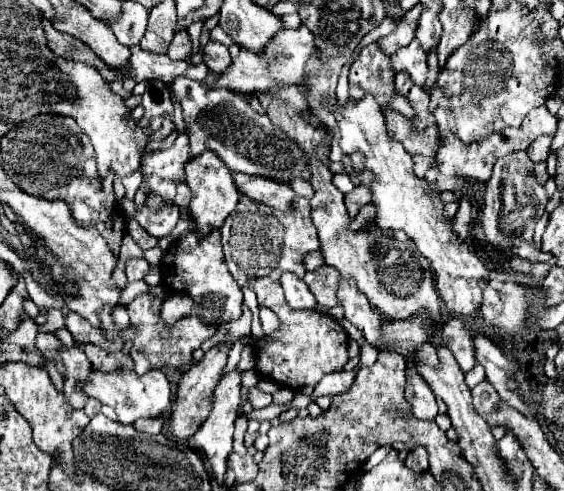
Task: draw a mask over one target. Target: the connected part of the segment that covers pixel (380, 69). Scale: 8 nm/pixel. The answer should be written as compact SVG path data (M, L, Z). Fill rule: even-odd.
M376 43L366 45L360 55L354 59L350 67L350 97L362 99L366 95L374 95L382 109L388 107L392 111L402 113L404 117L414 117L414 109L410 101L396 91L394 73L390 71L390 55L386 55Z

